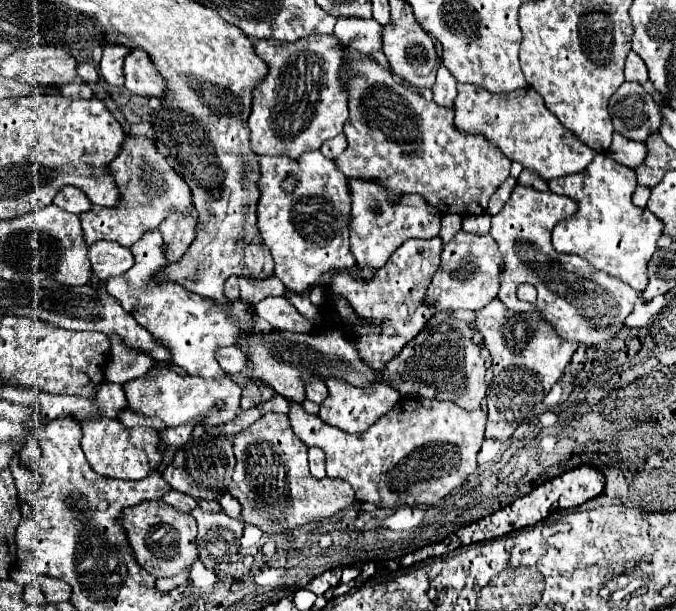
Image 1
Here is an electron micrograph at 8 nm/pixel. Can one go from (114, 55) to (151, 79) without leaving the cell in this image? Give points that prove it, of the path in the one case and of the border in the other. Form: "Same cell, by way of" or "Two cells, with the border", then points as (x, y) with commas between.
Two cells, with the border (124, 87), (125, 77), (123, 74), (123, 64), (126, 55), (128, 55), (128, 53), (131, 50)

